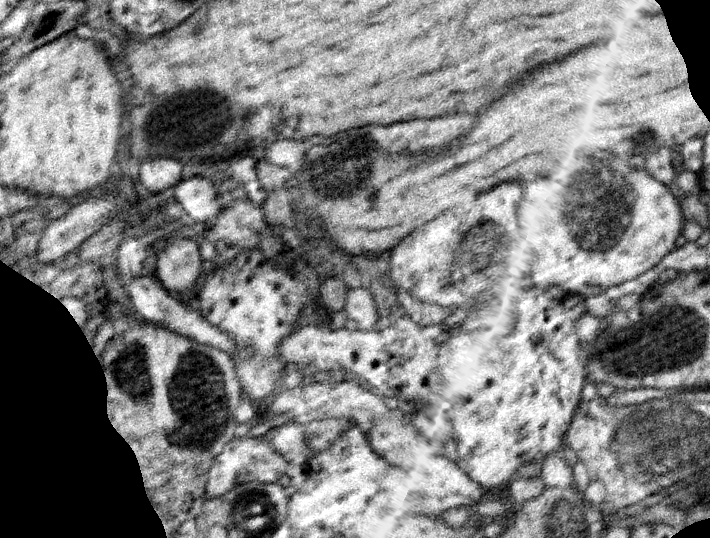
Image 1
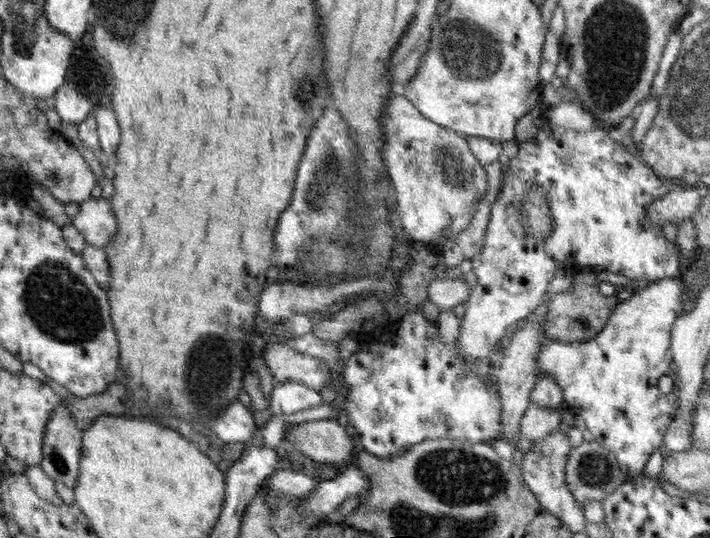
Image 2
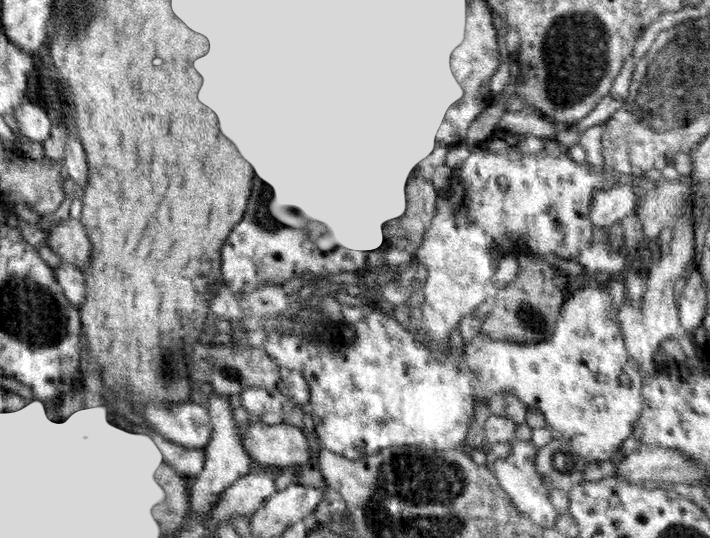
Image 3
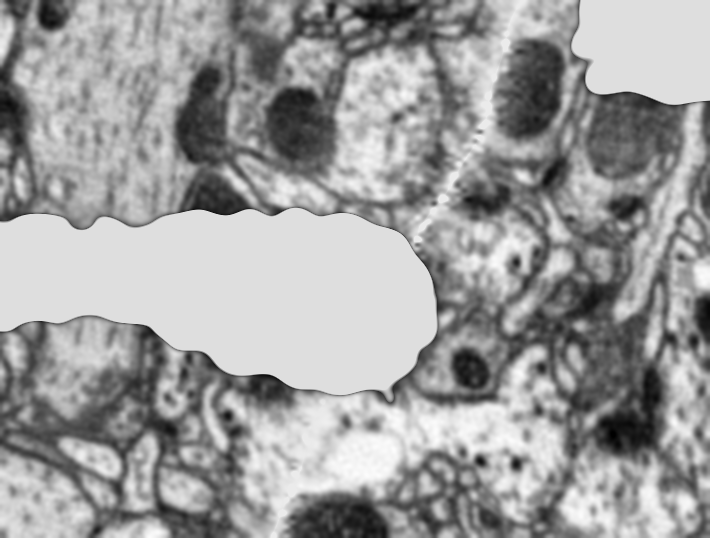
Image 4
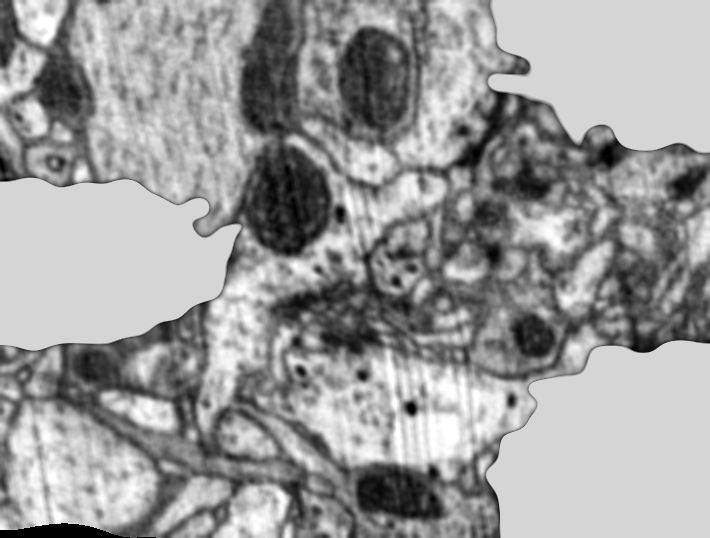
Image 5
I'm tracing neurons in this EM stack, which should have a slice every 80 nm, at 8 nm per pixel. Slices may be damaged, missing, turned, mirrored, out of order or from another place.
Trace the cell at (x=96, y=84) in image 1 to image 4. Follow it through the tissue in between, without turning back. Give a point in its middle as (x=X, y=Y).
(x=1, y=496)

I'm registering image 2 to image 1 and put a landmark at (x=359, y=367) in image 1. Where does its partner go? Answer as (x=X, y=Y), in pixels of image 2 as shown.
(x=503, y=320)

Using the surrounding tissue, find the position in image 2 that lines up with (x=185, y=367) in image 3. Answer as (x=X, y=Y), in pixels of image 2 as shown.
(x=223, y=366)

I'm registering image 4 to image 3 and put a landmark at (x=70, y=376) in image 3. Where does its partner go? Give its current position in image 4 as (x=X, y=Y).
(x=0, y=418)

